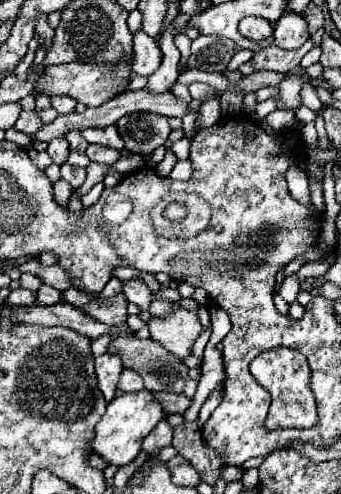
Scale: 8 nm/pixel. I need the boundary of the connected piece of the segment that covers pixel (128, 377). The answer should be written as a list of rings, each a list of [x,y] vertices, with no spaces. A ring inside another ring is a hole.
[[[124,370],[120,376],[120,382],[118,382],[118,388],[122,392],[138,392],[144,388],[144,382],[142,382],[140,374],[136,374],[134,370]]]

